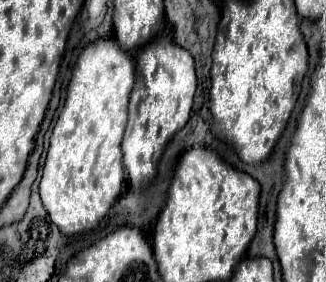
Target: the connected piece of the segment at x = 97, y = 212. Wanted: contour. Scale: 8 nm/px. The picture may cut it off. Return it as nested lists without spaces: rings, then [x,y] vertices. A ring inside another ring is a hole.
[[[114,39],[88,45],[78,57],[40,179],[42,203],[62,235],[78,235],[98,227],[124,189],[126,173],[120,143],[132,85],[134,63]]]

